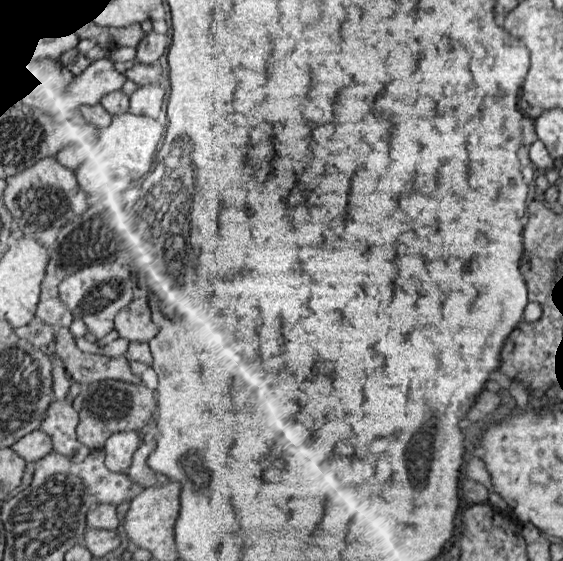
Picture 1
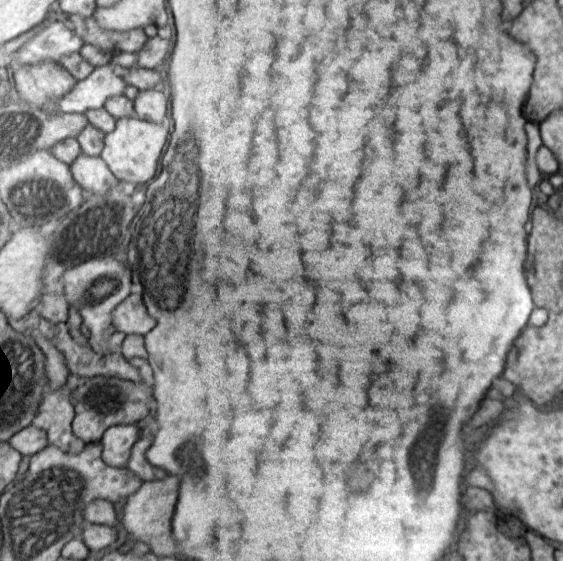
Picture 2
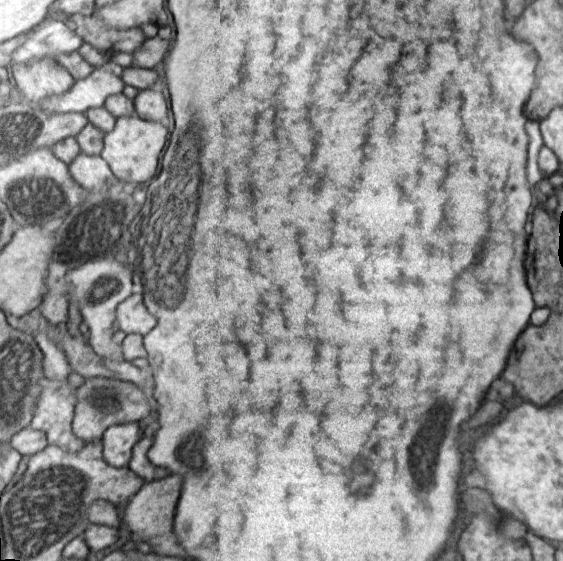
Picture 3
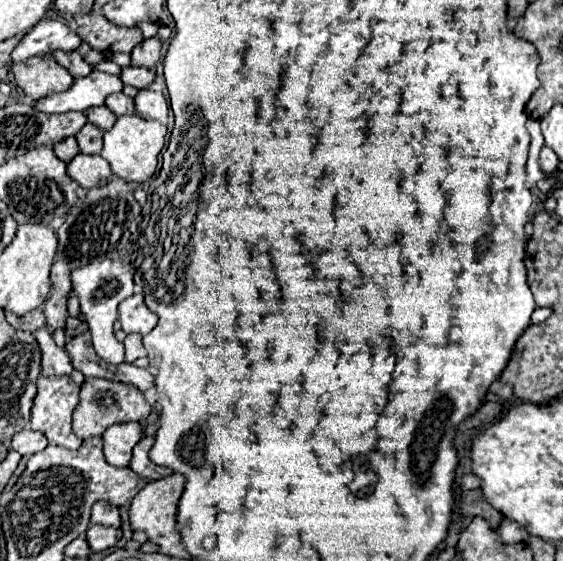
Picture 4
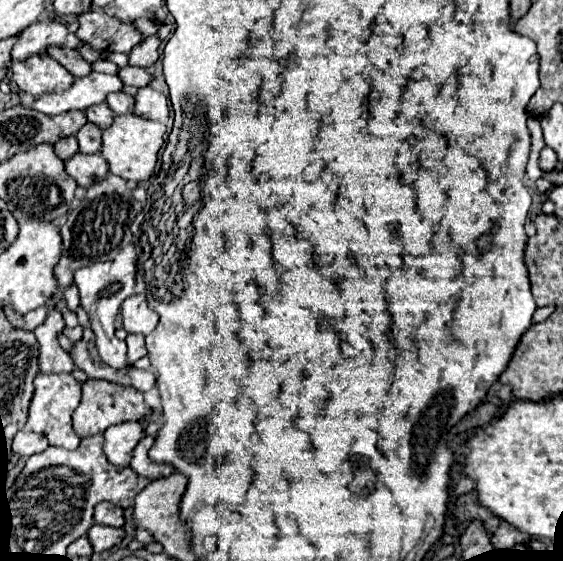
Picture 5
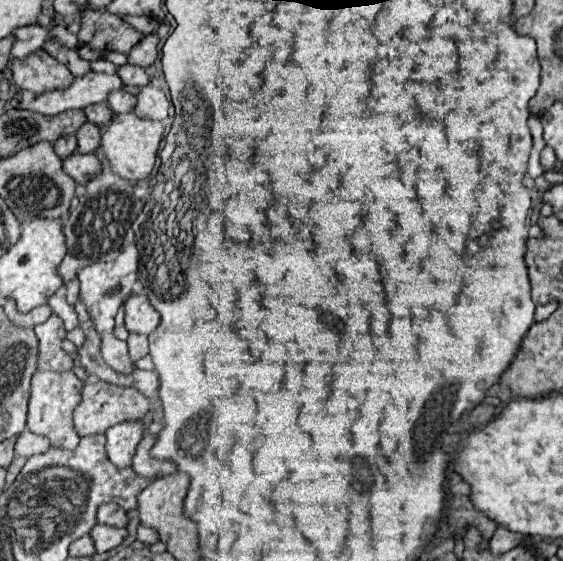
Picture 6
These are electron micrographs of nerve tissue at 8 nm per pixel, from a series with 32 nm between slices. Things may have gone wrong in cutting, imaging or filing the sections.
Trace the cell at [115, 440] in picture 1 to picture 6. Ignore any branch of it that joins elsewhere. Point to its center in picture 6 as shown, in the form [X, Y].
[121, 441]

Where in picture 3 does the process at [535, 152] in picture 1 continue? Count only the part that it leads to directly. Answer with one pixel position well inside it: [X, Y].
[549, 163]

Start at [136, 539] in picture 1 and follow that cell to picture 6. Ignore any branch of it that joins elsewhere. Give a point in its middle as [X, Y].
[160, 507]

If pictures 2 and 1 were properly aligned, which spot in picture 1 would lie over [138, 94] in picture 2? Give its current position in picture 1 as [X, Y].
[134, 88]

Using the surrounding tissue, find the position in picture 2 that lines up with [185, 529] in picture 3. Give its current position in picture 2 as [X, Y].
[185, 529]

